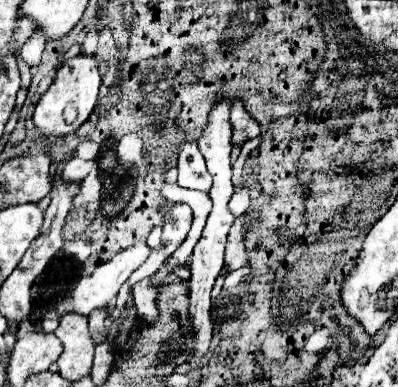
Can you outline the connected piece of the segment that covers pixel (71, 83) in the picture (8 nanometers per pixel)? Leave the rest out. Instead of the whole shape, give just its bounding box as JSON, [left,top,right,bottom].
[33,54,101,138]

